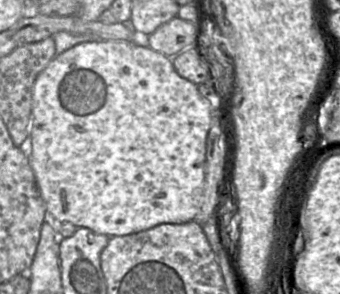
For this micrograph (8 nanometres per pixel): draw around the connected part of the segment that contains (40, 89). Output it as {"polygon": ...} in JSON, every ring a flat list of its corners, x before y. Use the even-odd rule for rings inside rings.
{"polygon":[[138,36,138,40,135,41,100,40,94,42,84,42,54,57,47,65,47,67,43,71,41,71,41,73,37,76,33,86,32,113,31,113,30,135,29,135,31,142,30,142,30,149,26,151,26,155,29,159,29,163,34,173,40,194,43,198,47,212,49,213,50,217,52,218,52,220,54,220,56,225,57,223,61,223,61,222,70,222,76,227,85,227,97,234,104,234,108,237,124,236,141,231,146,231,148,229,151,229,155,226,164,223,183,224,195,220,202,206,202,201,203,201,204,183,206,176,206,142,207,142,208,132,211,126,211,116,212,116,212,109,208,104,208,102,200,95,198,91,198,85,181,77,176,72,173,64,170,62,167,56,164,56,163,54,149,48,144,43,144,38,139,38,139,36]]}

